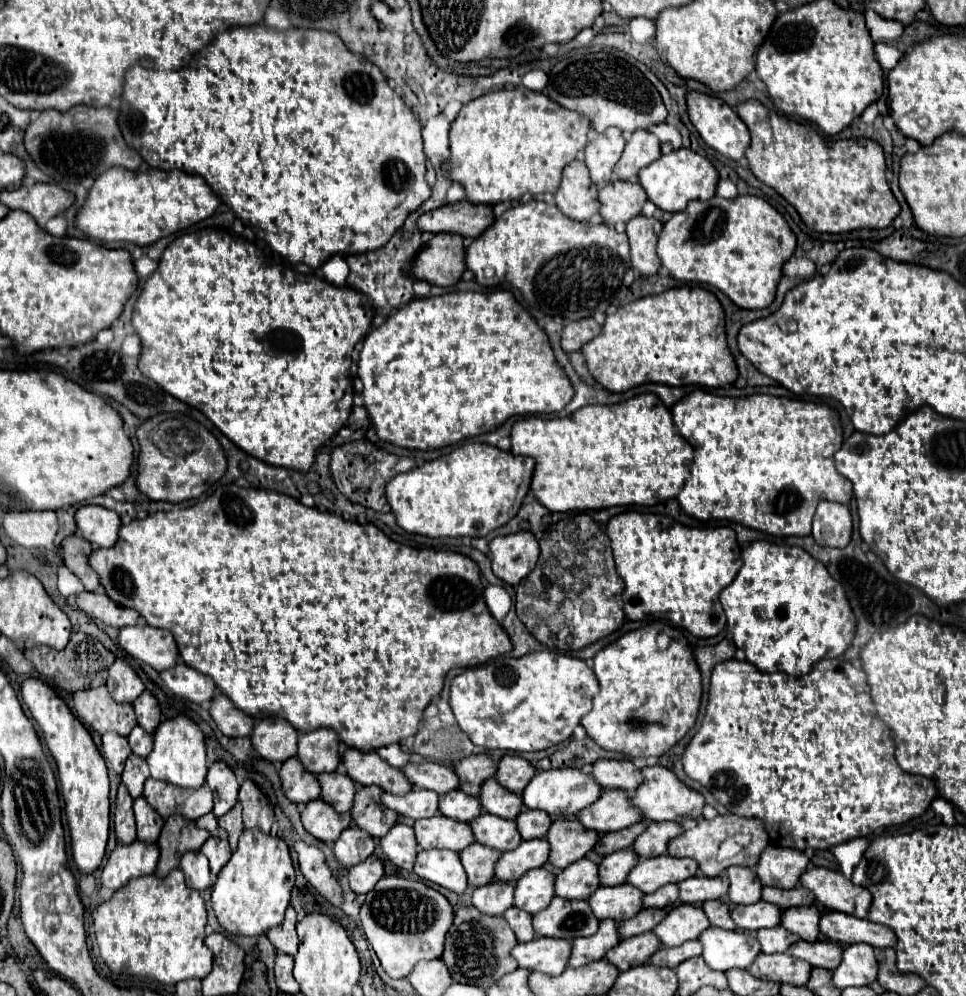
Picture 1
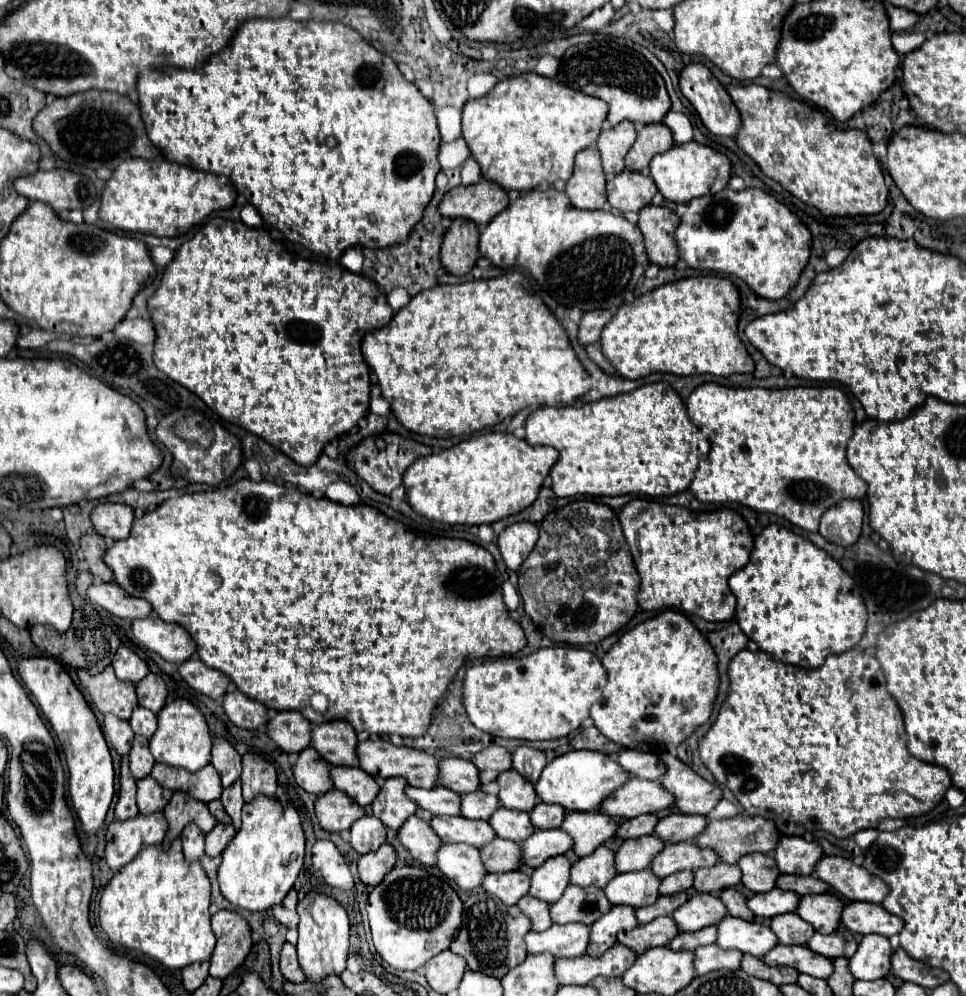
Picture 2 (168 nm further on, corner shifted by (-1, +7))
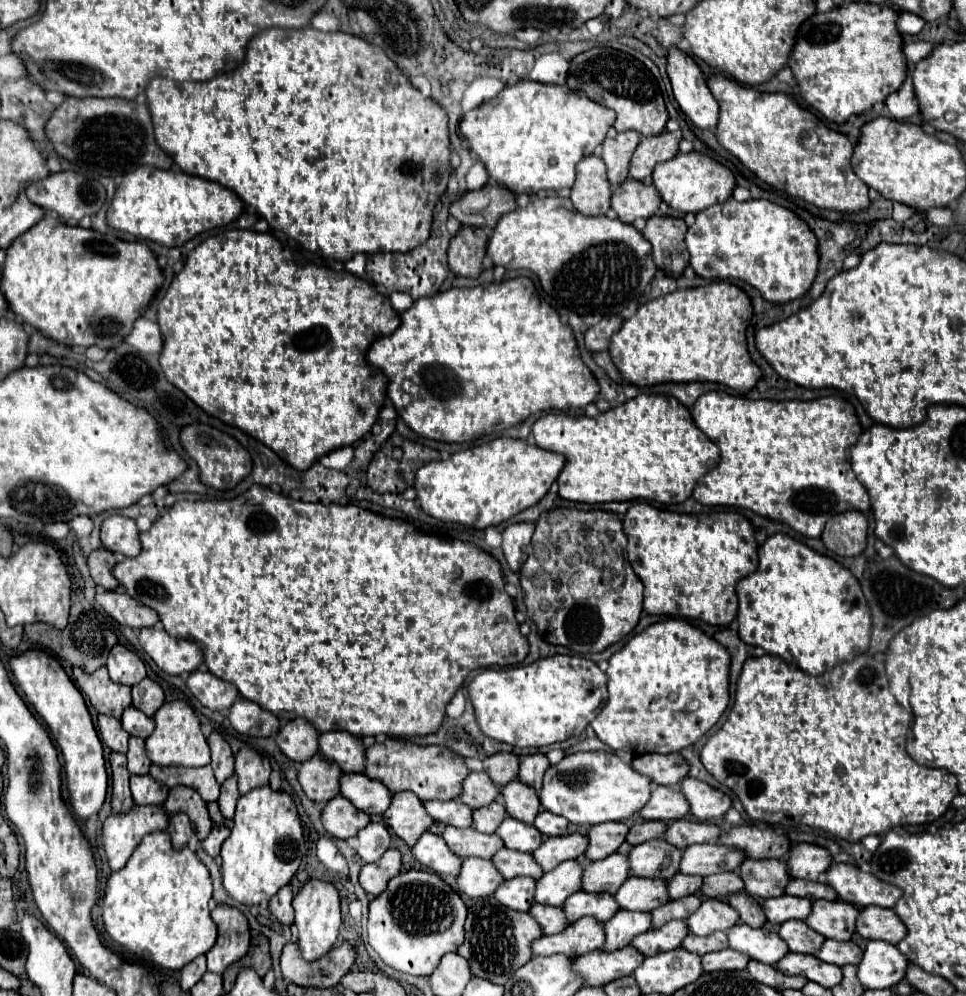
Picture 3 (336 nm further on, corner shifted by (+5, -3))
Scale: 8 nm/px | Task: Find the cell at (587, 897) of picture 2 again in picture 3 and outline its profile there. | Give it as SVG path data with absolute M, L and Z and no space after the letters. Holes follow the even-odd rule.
M578 891L570 895L562 907L568 923L574 923L580 917L594 917L598 923L608 921L616 911L618 905L610 893L584 893Z

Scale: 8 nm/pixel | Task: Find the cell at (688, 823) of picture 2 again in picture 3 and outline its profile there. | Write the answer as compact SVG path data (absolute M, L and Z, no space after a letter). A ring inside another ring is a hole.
M680 819L668 825L664 839L678 849L686 849L690 845L715 843L720 834L720 829L714 823L698 823L692 819Z

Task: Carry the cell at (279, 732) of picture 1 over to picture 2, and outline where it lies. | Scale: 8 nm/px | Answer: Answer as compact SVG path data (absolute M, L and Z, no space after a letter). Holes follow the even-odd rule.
M282 711L270 719L268 735L282 747L286 753L300 753L312 741L312 725L298 711Z

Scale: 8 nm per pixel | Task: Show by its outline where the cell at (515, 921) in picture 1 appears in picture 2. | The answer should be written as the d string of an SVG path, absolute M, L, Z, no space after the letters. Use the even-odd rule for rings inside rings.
M526 895L520 899L518 907L522 909L522 913L526 913L532 919L532 929L534 931L546 931L552 925L550 919L550 903L540 901L532 895Z

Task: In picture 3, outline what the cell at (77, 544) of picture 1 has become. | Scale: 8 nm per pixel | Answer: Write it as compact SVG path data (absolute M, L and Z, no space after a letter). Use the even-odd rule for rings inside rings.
M96 549L88 555L88 569L90 569L90 575L94 579L96 585L100 585L102 589L116 589L118 587L118 581L112 577L110 569L116 565L116 559L114 559L114 553L110 553L108 549Z

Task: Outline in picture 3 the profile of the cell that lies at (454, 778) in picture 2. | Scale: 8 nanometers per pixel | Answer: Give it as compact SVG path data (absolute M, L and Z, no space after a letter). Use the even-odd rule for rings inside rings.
M470 773L462 783L462 793L458 795L458 801L466 803L470 809L480 809L488 803L492 803L498 797L500 789L490 781L490 777L482 773Z

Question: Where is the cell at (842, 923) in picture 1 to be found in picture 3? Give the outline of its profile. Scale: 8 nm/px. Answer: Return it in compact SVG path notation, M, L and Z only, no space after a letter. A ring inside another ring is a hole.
M870 905L860 911L860 915L856 919L856 933L864 939L888 937L884 941L896 945L898 941L902 941L906 937L906 927L898 919L898 915L894 915L892 909L882 909L882 907Z

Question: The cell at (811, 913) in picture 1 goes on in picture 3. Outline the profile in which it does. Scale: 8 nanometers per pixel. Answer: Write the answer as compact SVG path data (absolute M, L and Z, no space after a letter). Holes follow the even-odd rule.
M814 901L810 915L804 919L810 929L826 939L848 941L854 933L858 909L844 901Z

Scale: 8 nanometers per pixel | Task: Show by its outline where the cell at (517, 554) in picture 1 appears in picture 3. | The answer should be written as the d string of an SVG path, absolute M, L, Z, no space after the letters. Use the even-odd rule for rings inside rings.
M514 523L502 533L502 551L512 571L520 571L526 561L526 547L530 545L534 533L534 523Z

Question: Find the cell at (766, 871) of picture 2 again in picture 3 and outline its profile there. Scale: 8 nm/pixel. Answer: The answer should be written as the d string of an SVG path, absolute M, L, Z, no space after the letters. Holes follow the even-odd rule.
M746 859L740 865L740 877L744 881L746 893L758 899L782 895L786 883L790 881L786 863L776 859Z

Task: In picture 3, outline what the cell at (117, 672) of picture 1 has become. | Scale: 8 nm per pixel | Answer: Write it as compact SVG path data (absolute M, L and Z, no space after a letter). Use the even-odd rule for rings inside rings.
M122 645L112 647L106 667L108 667L110 679L114 683L122 683L122 685L130 685L132 687L132 685L140 683L146 677L144 663L132 651L128 651Z

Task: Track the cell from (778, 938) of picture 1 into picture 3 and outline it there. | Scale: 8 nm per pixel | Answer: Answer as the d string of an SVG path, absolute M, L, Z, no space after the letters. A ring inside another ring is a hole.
M786 921L780 925L778 935L788 943L792 953L816 955L824 943L824 937L812 931L804 921Z

